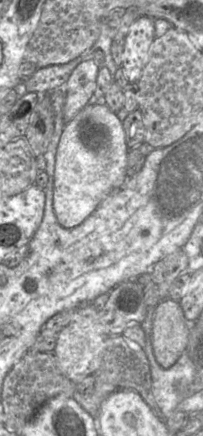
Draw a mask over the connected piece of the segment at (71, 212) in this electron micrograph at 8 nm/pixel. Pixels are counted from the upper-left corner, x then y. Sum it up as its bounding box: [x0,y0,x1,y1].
[53,102,128,228]

